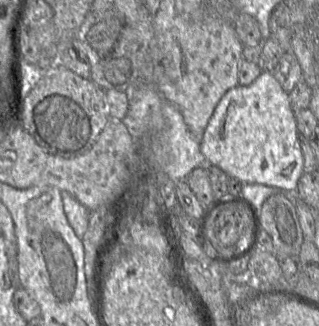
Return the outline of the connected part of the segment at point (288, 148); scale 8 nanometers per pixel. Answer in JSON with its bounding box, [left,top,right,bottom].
[200,71,303,190]

